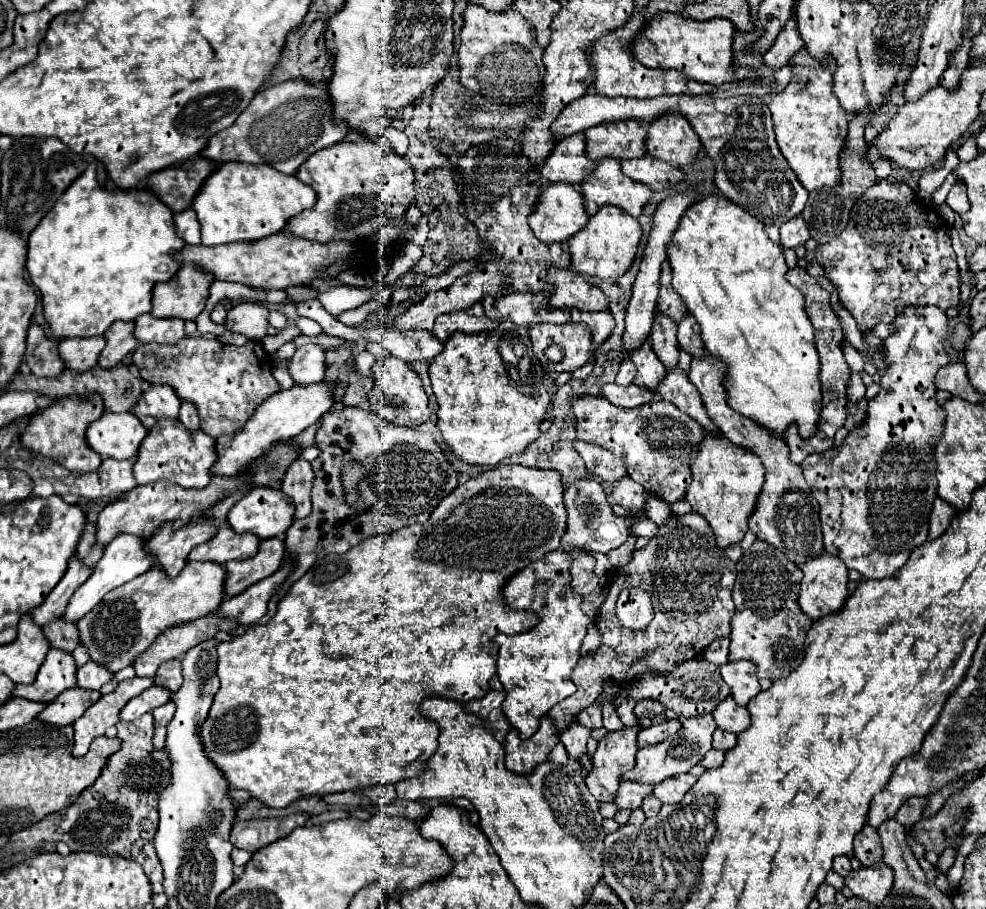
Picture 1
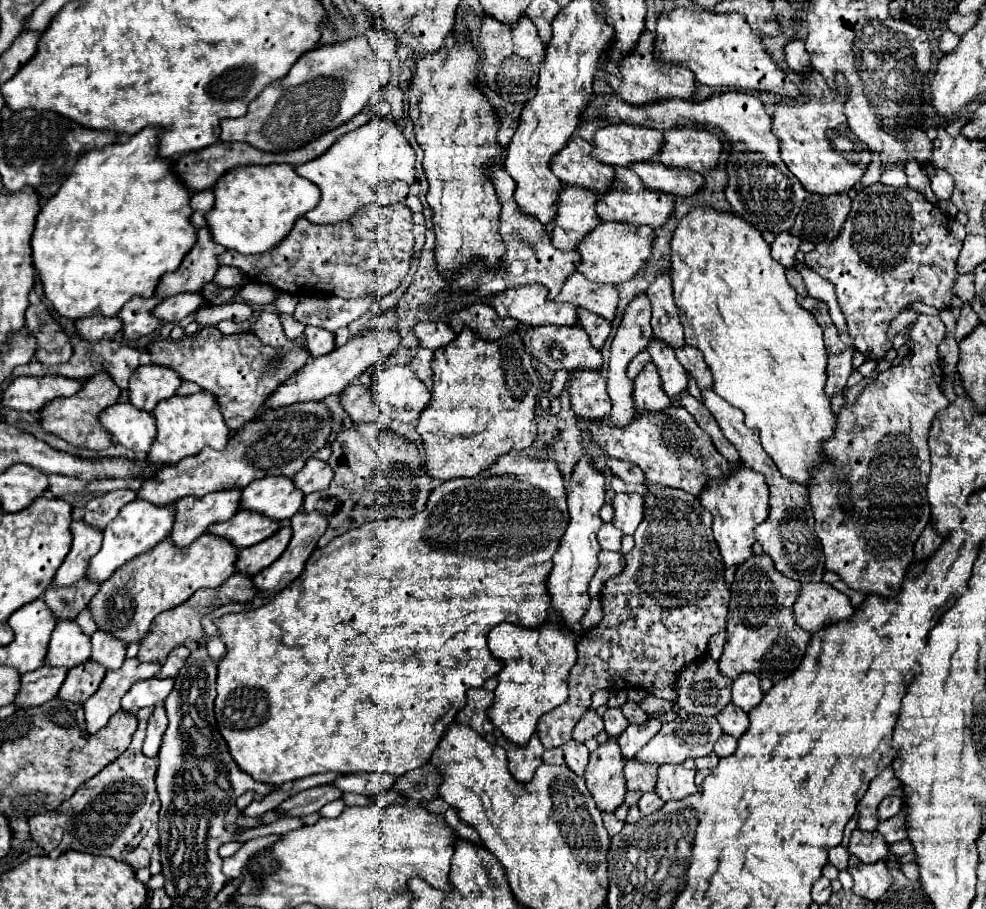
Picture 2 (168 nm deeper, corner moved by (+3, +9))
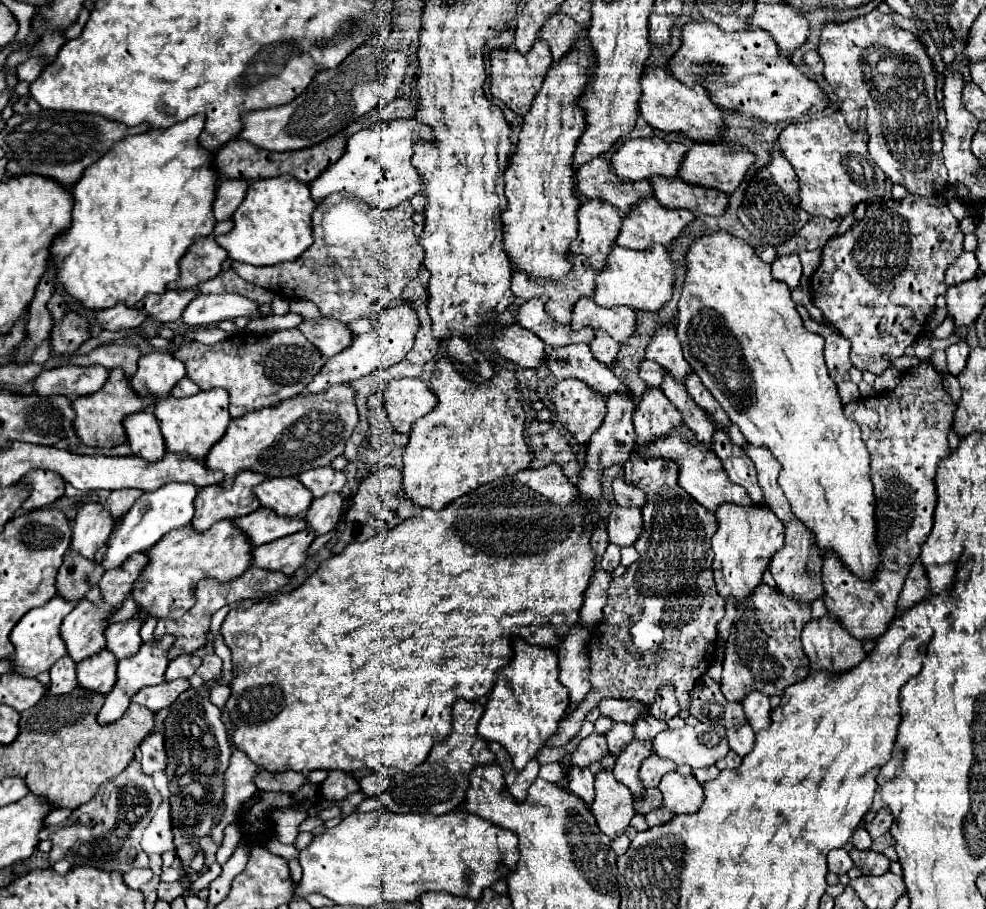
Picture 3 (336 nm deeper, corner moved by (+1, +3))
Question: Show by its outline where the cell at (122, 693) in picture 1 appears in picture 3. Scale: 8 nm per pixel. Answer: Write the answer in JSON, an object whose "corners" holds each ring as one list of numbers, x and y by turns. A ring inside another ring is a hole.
{"corners":[[164,636,160,640,152,640,152,642,146,642,140,646,138,654,126,658,126,660,120,660,118,662,118,672,116,672,116,684,114,688,106,694,104,698,104,706,100,708,98,712,98,724,106,726,106,724,112,724,116,722,128,708,130,704,130,698,144,686,156,686,156,684,162,684,164,682,164,670,168,666,168,648,170,644,174,642,172,636]]}

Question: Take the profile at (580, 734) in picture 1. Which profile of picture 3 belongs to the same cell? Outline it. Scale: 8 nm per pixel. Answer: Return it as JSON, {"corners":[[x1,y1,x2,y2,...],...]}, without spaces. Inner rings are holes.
{"corners":[[570,766,566,770,568,778,568,790,574,792,578,798,586,800,586,804,592,804,594,800,594,774,588,768]]}

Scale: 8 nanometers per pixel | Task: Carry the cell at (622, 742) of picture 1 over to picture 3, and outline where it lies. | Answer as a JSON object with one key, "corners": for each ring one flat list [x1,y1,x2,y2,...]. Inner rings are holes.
{"corners":[[602,768,596,774,594,790,596,798,590,810,594,812,600,830,610,838,620,836,634,816,632,792,622,782,618,782,608,768]]}

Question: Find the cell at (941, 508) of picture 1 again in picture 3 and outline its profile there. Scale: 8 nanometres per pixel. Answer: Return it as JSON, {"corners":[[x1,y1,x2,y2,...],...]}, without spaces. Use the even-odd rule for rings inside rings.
{"corners":[[916,560,908,572,908,578,904,582,904,588,900,592,900,600,898,600,898,612,896,616,900,616,906,608,912,608,916,602,924,600,930,592,930,582,926,576,926,568,920,560]]}

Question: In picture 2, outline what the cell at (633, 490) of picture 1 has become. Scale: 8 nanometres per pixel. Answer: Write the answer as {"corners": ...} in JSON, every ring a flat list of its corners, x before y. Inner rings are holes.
{"corners":[[616,494,612,498,614,520,612,524,624,534,634,534,644,518,644,500,640,494]]}

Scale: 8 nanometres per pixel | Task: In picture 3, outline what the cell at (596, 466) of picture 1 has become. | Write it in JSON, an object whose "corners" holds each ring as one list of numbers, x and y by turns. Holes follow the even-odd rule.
{"corners":[[618,476,612,482,612,490,614,490,614,500,622,506,642,506,646,502,646,496,640,488,628,484,624,480,624,476]]}

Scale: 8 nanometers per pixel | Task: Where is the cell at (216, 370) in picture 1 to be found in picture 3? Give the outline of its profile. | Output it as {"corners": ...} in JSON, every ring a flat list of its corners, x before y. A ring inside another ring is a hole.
{"corners":[[298,328,282,330,270,334,268,338,254,334,234,334,214,346,186,342,174,352,174,356,186,366,186,376,198,384,200,390,228,390,232,418,240,418,248,412,276,406,282,400,298,396,324,364,320,352,302,332,298,332]]}

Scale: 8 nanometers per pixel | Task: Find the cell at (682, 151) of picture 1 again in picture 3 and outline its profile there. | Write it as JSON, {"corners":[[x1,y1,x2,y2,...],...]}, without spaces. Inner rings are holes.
{"corners":[[694,142,690,150,684,154,678,176,686,180,688,184,708,186,708,188,716,188,720,192,730,194,738,188,738,184,742,182,752,162,754,162,754,156,742,146,726,146,722,142]]}

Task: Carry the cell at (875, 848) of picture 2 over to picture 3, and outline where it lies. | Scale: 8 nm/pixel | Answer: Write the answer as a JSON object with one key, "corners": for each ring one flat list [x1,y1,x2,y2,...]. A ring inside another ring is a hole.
{"corners":[[852,848,850,856,854,860,854,866,858,866,862,870,862,874,866,874,866,876,882,876,884,872,888,872,890,860,884,854,878,854,874,850]]}

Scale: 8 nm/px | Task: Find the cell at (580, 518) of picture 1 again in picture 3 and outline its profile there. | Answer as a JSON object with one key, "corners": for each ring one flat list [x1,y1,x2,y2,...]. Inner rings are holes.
{"corners":[[610,544,602,556,602,568,606,572,612,572,620,564,620,548,616,544]]}

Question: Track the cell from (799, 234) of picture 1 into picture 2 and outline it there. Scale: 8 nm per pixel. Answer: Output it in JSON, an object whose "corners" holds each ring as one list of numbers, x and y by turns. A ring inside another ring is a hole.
{"corners":[[780,232,772,244,772,258,786,268,794,268,798,246,800,246,800,238,792,236,790,232]]}

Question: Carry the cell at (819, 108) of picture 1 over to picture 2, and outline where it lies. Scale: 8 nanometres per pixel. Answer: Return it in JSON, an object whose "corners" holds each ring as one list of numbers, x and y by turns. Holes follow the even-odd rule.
{"corners":[[842,73,836,74,837,92,832,92,824,78,812,74,812,100,808,104,776,104,772,116,772,132,780,138,780,156,788,170,800,180,808,192,842,194,854,188,868,170,872,158,860,156,868,148,848,130,844,116,844,95,850,92]]}

